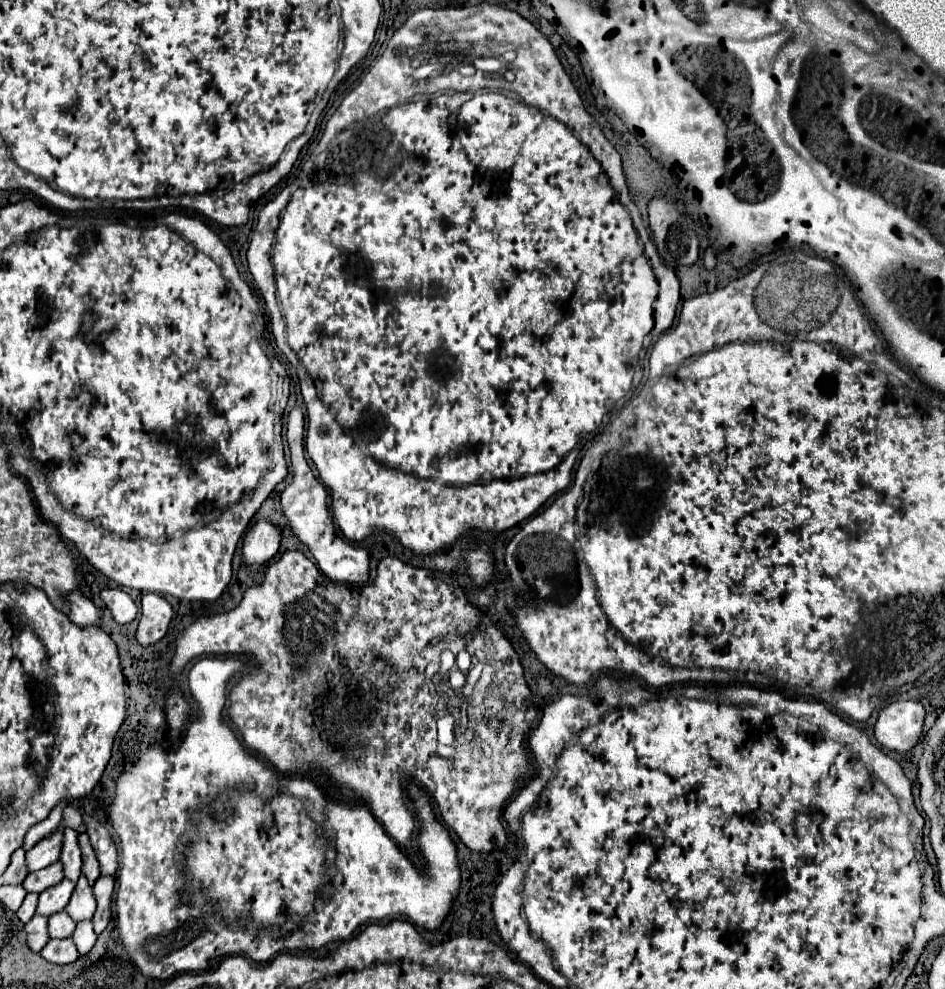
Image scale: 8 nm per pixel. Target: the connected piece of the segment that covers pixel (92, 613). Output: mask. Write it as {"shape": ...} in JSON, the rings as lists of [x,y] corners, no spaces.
{"shape":[[[74,591],[74,595],[68,597],[72,609],[70,609],[70,621],[78,627],[100,627],[100,611],[96,605],[84,597],[80,591]]]}

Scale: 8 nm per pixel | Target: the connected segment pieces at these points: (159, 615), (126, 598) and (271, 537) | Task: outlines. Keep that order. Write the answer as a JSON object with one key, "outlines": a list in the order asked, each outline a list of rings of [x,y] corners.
{"outlines":[[[[158,593],[144,595],[142,607],[140,607],[140,623],[138,623],[136,639],[142,645],[156,643],[158,639],[162,639],[166,635],[172,615],[174,615],[174,611],[162,595],[158,595]]],[[[104,589],[100,597],[106,603],[106,607],[112,611],[112,617],[122,625],[132,623],[134,617],[138,615],[138,607],[134,605],[132,597],[120,589]]],[[[258,519],[244,537],[242,553],[246,565],[258,569],[260,565],[268,563],[276,555],[280,547],[280,539],[282,539],[280,527],[276,527],[268,519]]]]}

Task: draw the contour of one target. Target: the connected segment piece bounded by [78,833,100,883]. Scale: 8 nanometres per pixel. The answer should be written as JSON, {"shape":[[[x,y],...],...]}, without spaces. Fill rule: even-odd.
{"shape":[[[80,833],[80,839],[78,841],[80,841],[80,849],[82,849],[82,861],[84,861],[82,873],[88,877],[90,883],[94,883],[100,877],[100,863],[96,859],[96,853],[94,853],[94,849],[90,845],[88,835],[86,833]]]}

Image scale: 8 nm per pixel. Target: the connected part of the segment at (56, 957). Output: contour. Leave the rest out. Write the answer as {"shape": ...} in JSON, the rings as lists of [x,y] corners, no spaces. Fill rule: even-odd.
{"shape":[[[50,939],[46,947],[40,951],[40,955],[50,963],[66,965],[78,959],[78,949],[72,939]]]}

